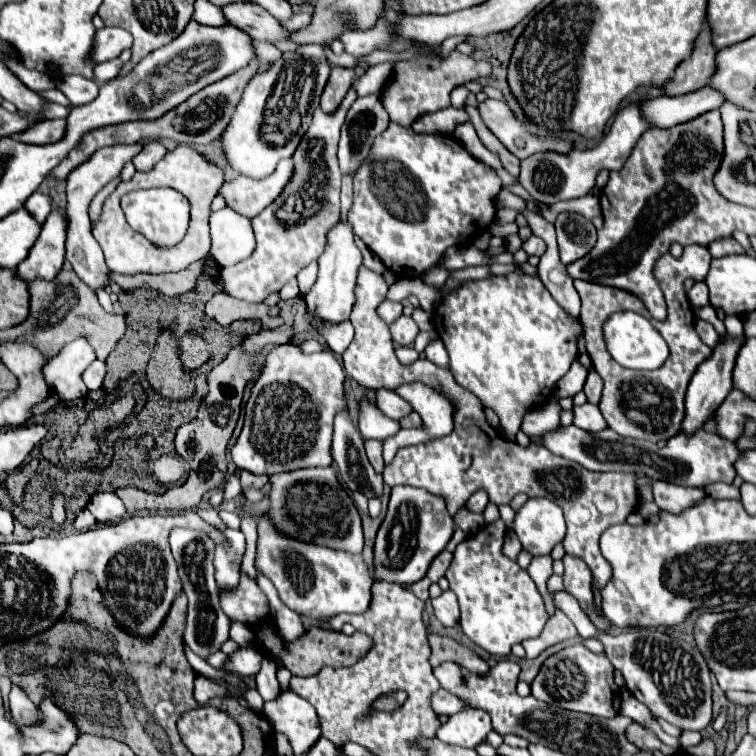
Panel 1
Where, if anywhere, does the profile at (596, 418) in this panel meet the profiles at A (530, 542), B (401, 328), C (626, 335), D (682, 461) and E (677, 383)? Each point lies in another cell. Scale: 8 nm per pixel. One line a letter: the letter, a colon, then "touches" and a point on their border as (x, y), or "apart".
A: apart
B: apart
C: apart
D: touches (589, 431)
E: touches (603, 415)

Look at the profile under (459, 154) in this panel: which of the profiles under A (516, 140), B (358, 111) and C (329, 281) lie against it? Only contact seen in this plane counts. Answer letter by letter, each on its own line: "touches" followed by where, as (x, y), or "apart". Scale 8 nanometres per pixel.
A: apart
B: touches (371, 148)
C: touches (351, 227)

